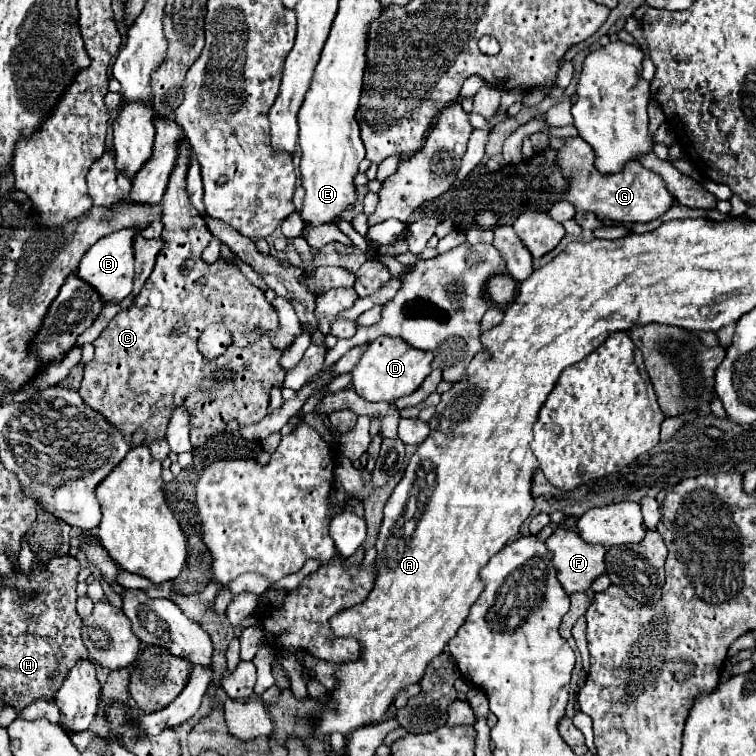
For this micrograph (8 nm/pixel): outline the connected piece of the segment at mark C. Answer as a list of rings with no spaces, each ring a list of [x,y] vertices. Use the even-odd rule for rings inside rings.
[[[183,137],[179,141],[173,175],[169,177],[169,185],[161,201],[165,247],[157,257],[155,269],[149,275],[145,289],[141,289],[141,293],[135,297],[135,305],[127,311],[119,311],[109,321],[107,329],[95,339],[95,357],[85,365],[85,377],[79,389],[83,401],[91,409],[99,411],[117,429],[121,429],[127,443],[131,443],[131,435],[139,427],[147,431],[145,445],[155,439],[165,439],[171,409],[175,405],[183,405],[191,413],[191,443],[193,447],[201,447],[211,435],[221,433],[231,419],[237,419],[243,427],[261,421],[267,415],[269,389],[273,385],[281,387],[285,379],[285,371],[277,365],[283,353],[271,347],[269,337],[249,335],[255,329],[263,333],[277,329],[277,313],[273,305],[267,303],[263,291],[253,287],[251,281],[237,267],[225,265],[221,259],[215,265],[207,265],[201,261],[201,253],[211,241],[211,233],[203,215],[193,209],[185,193],[185,173],[189,167],[189,157],[191,149]],[[213,323],[225,325],[233,333],[233,343],[223,357],[207,361],[197,349],[197,339],[201,331]]]

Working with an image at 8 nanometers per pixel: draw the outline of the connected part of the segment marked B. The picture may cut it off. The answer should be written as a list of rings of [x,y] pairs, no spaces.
[[[137,227],[115,231],[107,237],[101,237],[81,259],[77,277],[97,289],[103,305],[119,303],[133,291],[133,237],[139,233]]]

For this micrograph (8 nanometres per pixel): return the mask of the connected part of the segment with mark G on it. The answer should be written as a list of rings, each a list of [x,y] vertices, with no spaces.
[[[581,137],[565,139],[565,145],[559,149],[557,157],[559,167],[569,179],[569,191],[565,193],[565,199],[575,205],[575,209],[591,211],[597,217],[605,217],[619,223],[649,223],[667,213],[667,209],[675,201],[675,197],[667,191],[665,181],[657,173],[645,169],[639,161],[627,163],[621,173],[601,175],[593,165],[593,149],[585,145]]]

